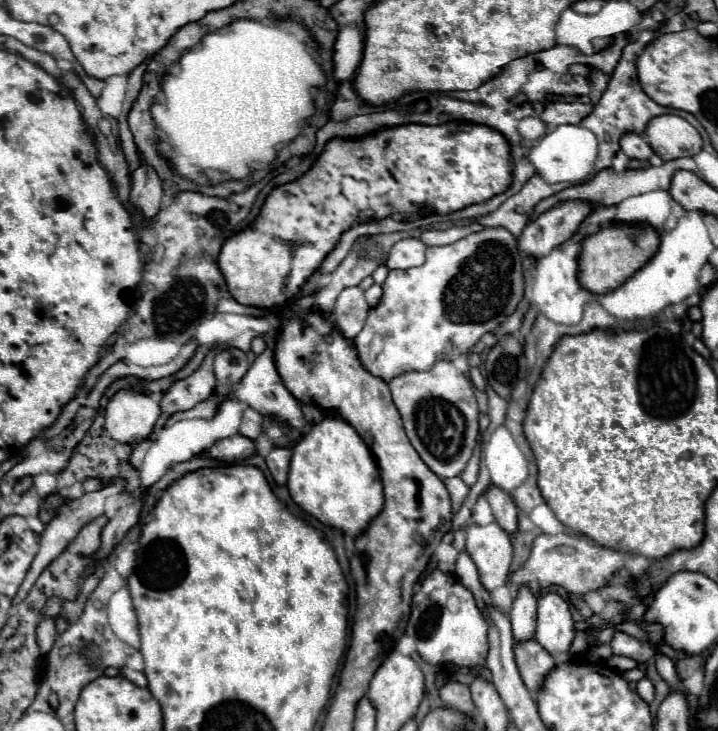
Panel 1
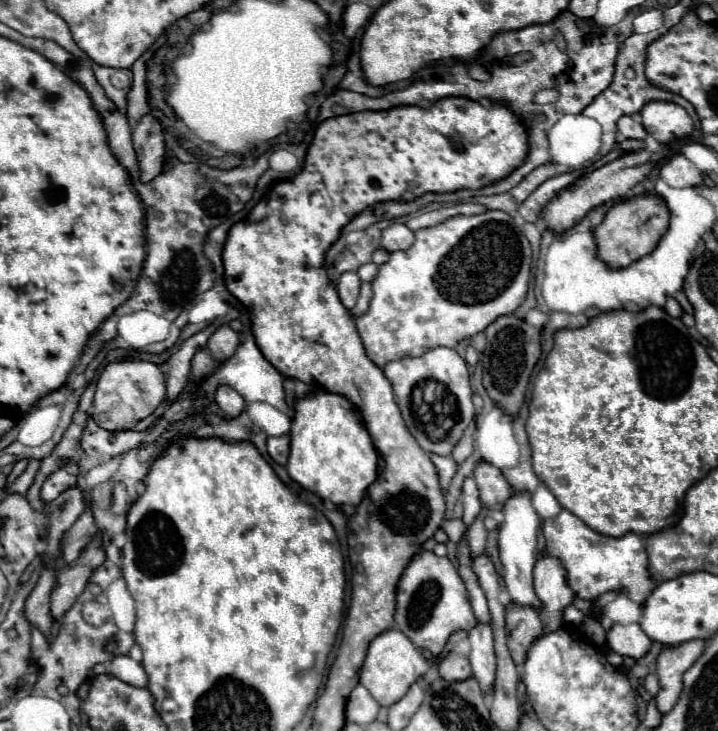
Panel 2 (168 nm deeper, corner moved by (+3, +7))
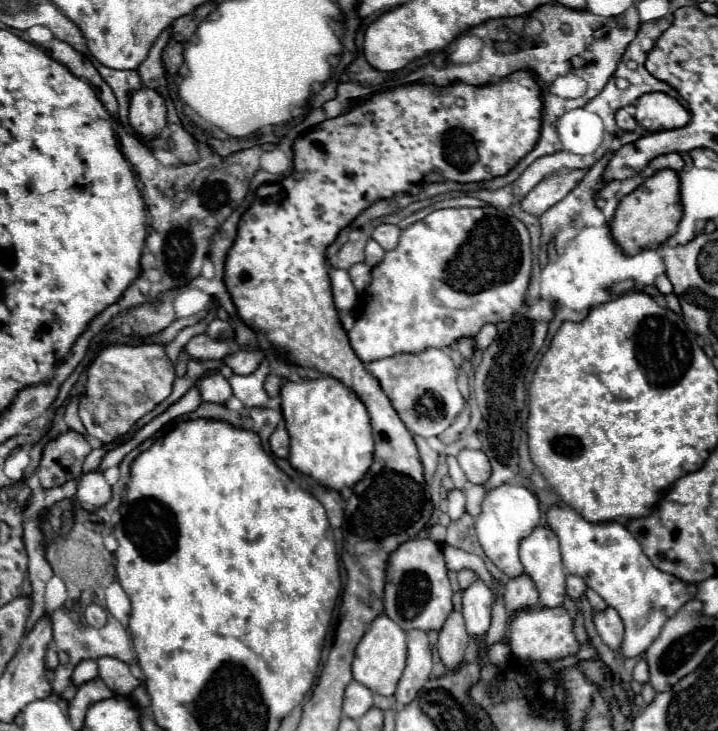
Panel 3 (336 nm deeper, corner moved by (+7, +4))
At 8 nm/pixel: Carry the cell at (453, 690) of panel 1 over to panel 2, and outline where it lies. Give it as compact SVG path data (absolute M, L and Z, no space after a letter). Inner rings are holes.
M449 653L445 657L445 661L441 661L441 665L439 665L439 675L445 681L467 681L471 677L469 661L465 657L457 657L457 655Z

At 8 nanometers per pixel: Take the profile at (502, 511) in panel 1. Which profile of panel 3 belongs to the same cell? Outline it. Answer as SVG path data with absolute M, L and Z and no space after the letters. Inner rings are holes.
M463 448L457 454L457 460L465 472L465 476L475 482L475 484L485 484L491 476L491 468L489 468L489 458L485 456L485 452L481 450L469 450Z

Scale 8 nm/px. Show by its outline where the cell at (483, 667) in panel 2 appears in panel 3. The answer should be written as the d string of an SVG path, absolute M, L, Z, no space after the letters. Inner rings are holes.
M481 578L463 590L463 616L471 638L479 638L489 630L491 624L493 594Z

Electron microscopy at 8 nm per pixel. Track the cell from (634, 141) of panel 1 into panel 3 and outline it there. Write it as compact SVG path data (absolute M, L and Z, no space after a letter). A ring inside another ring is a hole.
M625 108L617 110L617 126L619 126L621 130L627 130L627 132L637 130L637 122L635 122L635 118L633 118Z

